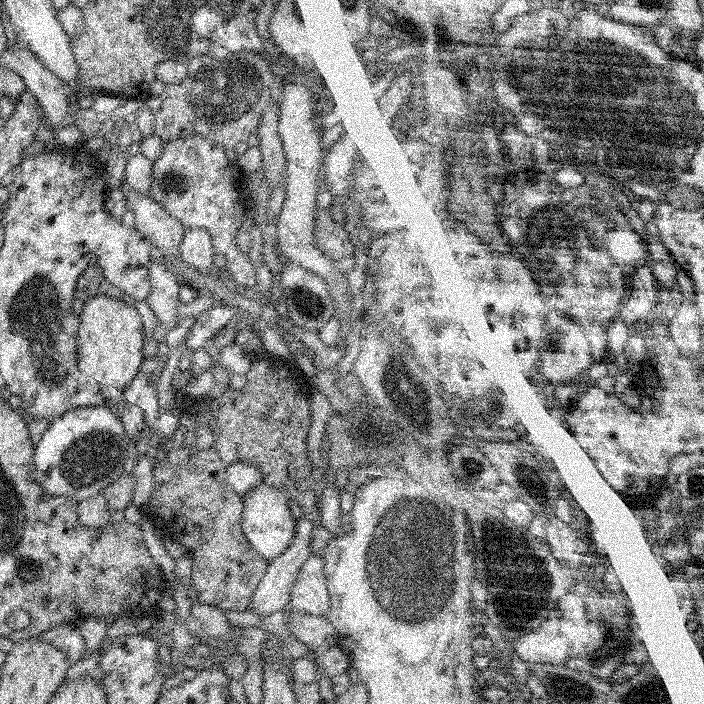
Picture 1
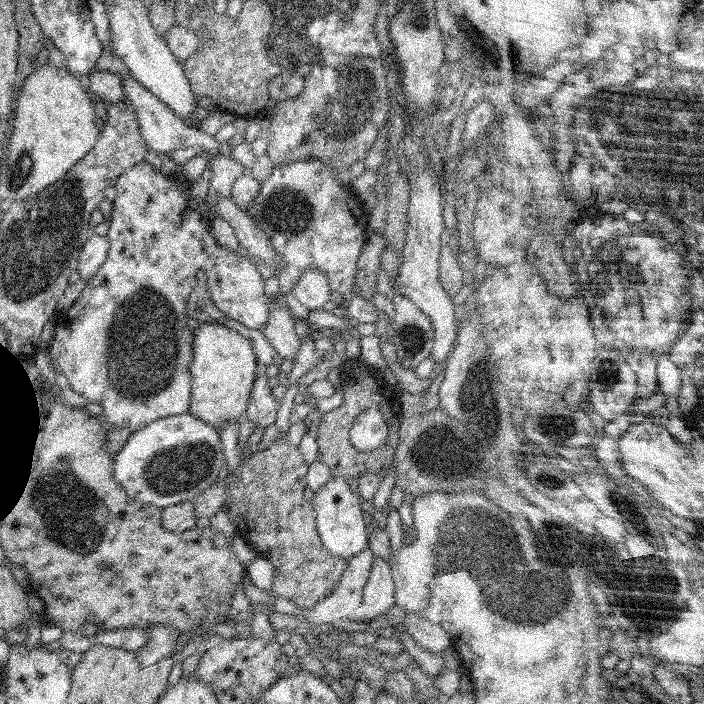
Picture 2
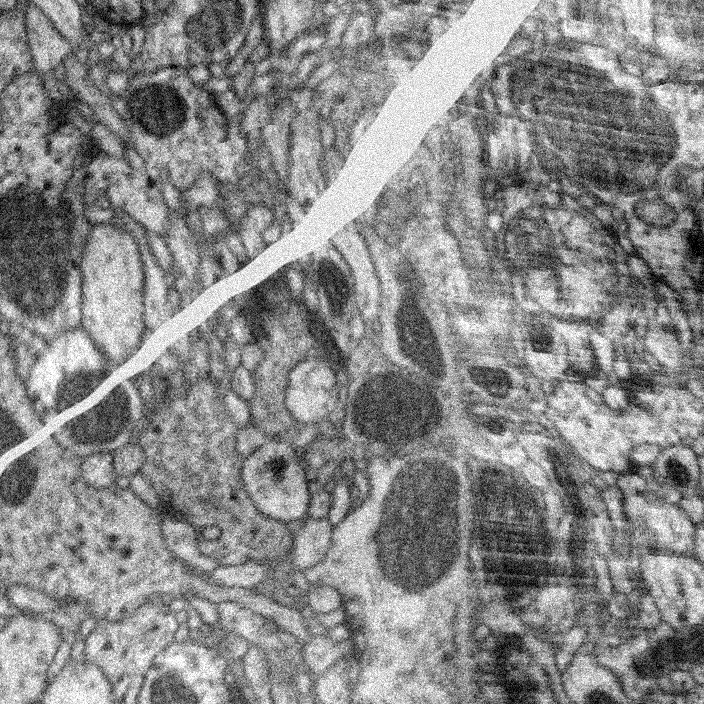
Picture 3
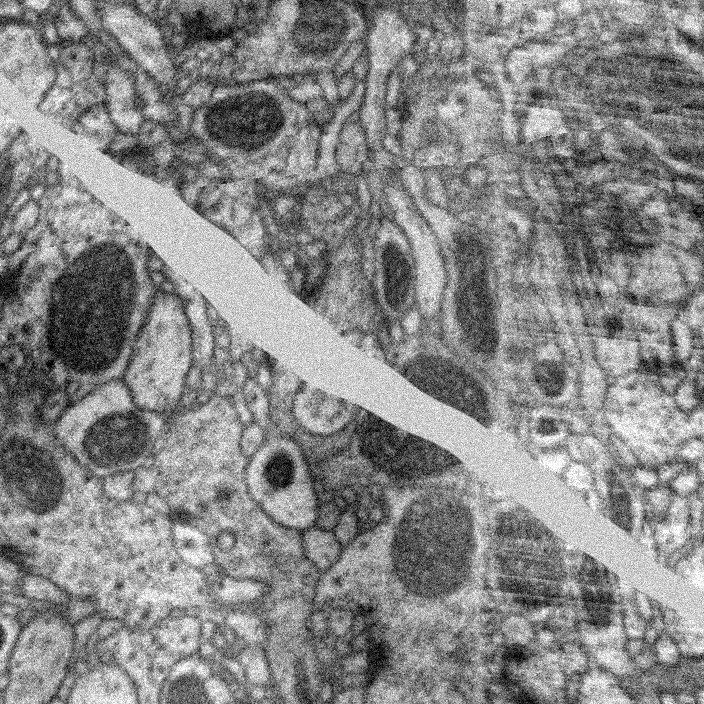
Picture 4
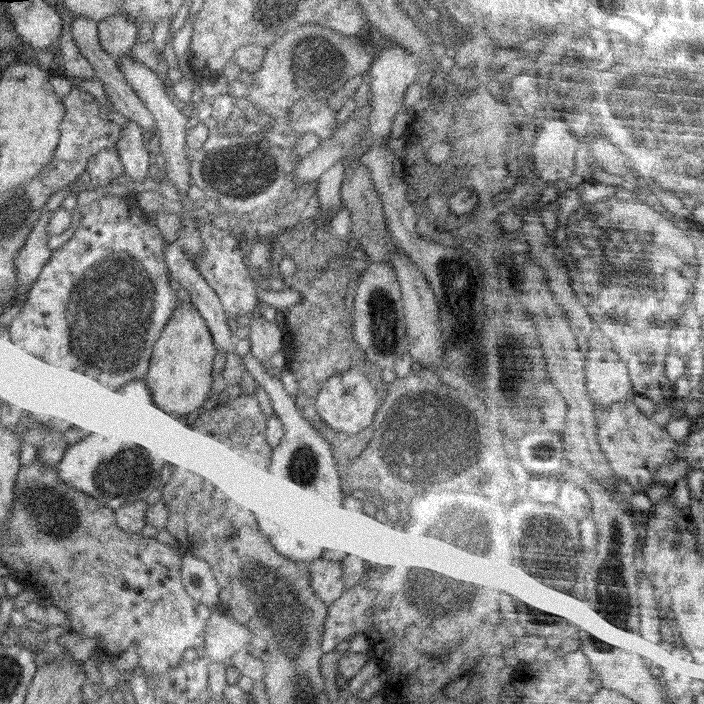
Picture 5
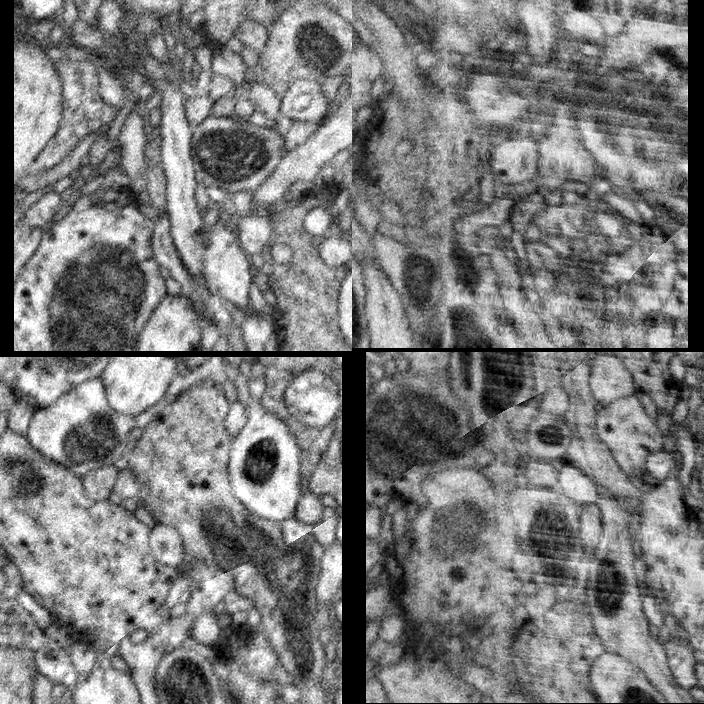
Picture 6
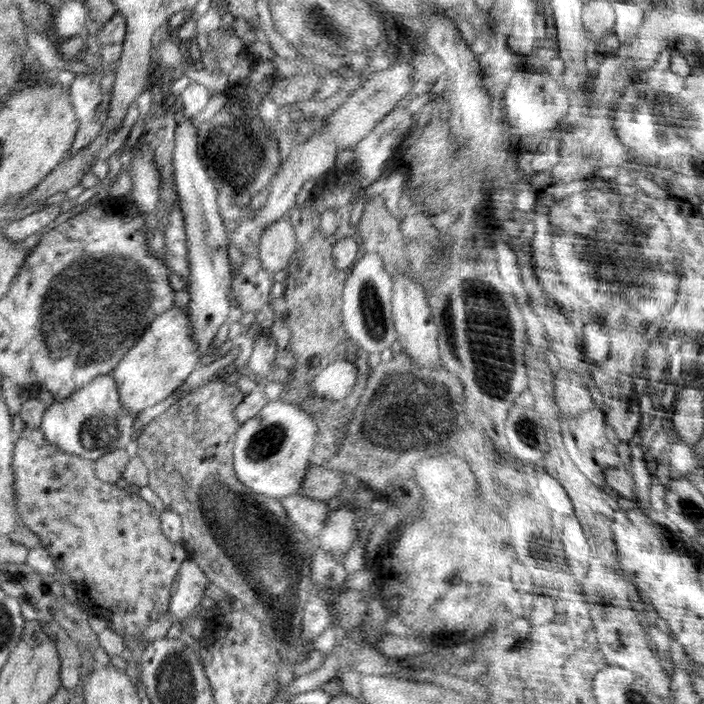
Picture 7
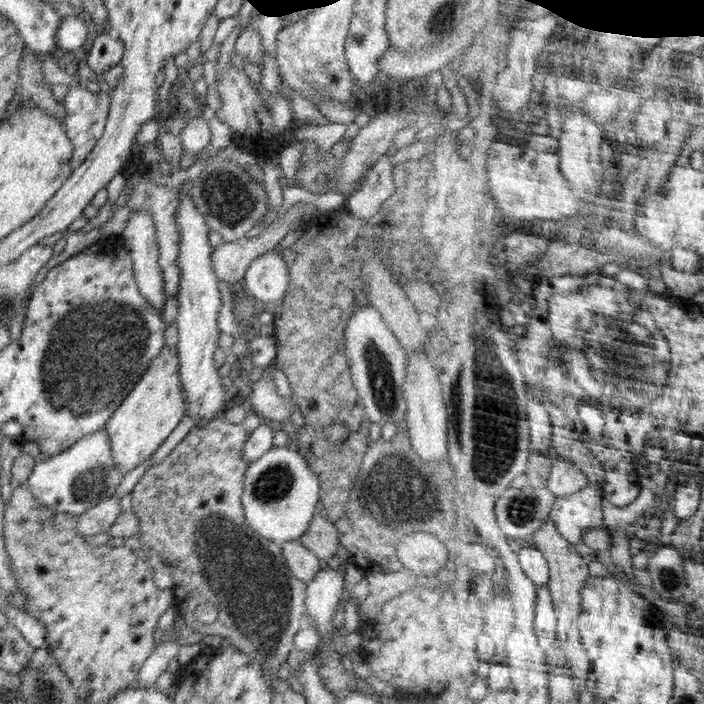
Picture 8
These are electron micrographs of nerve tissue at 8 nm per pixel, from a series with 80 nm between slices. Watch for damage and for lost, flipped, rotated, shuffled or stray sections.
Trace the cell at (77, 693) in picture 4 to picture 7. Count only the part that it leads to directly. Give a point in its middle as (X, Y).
(112, 703)

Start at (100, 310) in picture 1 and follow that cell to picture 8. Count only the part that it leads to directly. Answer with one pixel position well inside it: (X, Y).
(152, 412)

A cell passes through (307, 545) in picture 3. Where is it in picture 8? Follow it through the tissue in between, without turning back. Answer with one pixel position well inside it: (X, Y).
(303, 565)

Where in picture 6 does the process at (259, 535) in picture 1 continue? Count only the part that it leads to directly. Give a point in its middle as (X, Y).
(264, 471)

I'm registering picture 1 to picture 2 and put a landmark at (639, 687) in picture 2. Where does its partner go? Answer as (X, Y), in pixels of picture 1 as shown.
(505, 685)

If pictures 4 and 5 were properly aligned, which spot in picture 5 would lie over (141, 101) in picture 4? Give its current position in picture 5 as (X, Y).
(146, 143)

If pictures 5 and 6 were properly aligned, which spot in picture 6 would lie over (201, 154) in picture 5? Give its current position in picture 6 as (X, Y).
(199, 135)

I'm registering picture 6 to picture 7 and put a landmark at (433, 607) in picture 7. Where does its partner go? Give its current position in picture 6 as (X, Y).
(441, 599)

